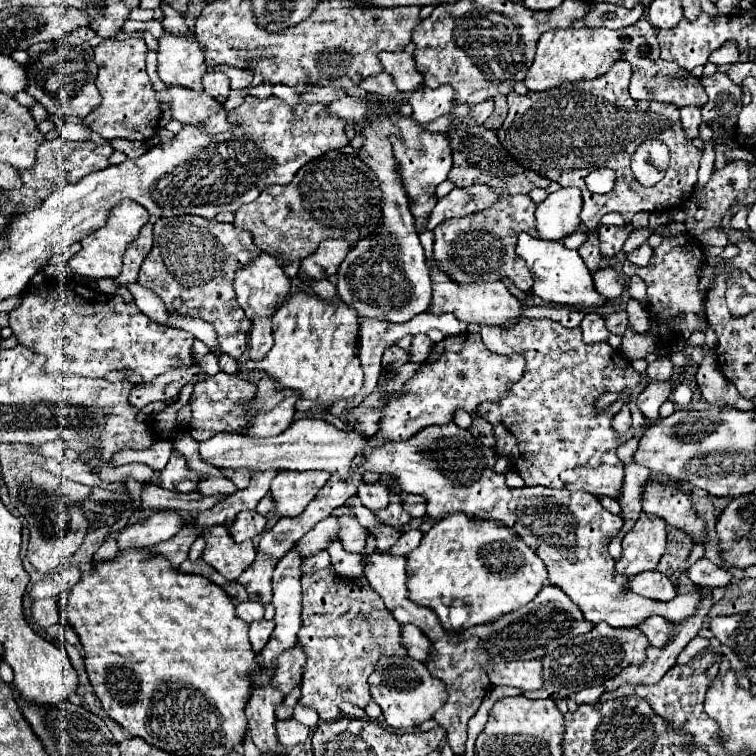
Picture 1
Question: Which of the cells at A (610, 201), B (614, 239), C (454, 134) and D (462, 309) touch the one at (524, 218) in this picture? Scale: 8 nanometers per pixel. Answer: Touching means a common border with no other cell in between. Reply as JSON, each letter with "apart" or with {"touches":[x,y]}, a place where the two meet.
{"A":"apart","B":"apart","C":{"touches":[515,194]},"D":{"touches":[461,283]}}

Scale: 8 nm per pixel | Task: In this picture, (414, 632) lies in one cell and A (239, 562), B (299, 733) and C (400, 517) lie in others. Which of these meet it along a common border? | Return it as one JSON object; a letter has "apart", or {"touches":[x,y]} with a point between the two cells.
{"A":"apart","B":"apart","C":"apart"}

